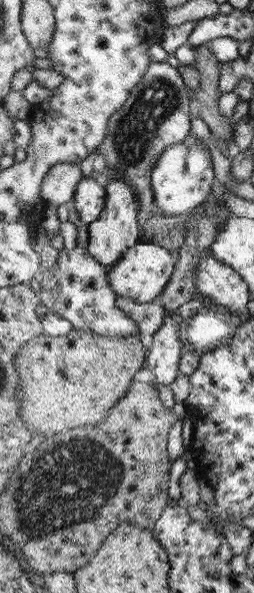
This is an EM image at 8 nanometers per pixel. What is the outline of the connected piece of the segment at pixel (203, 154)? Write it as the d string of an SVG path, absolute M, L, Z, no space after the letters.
M190 136L188 140L175 144L164 152L159 164L155 166L153 173L153 185L155 186L157 206L162 208L164 215L181 216L182 214L194 214L212 197L216 178L214 168L214 156L212 150L206 147L203 140Z

